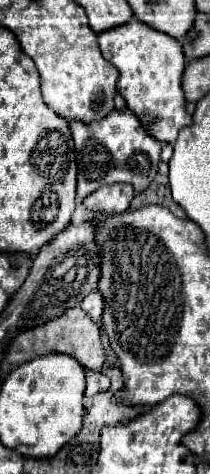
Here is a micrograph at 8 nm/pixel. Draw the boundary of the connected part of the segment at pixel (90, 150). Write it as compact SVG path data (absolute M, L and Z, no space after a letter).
M130 109L122 113L112 111L108 117L94 121L90 125L70 121L70 129L76 143L76 163L78 163L76 197L78 199L84 199L96 189L112 183L130 183L134 187L134 193L140 195L142 191L148 189L148 185L156 177L162 143L150 137L142 129L138 117Z

